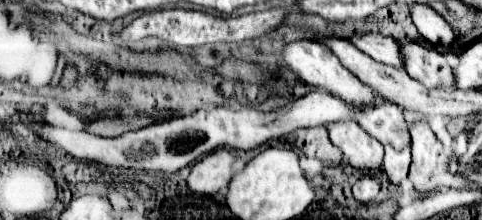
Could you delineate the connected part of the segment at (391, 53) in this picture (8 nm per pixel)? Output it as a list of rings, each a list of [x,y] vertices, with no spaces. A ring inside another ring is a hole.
[[[363,33],[353,37],[353,45],[379,63],[403,69],[403,45],[381,33]]]

